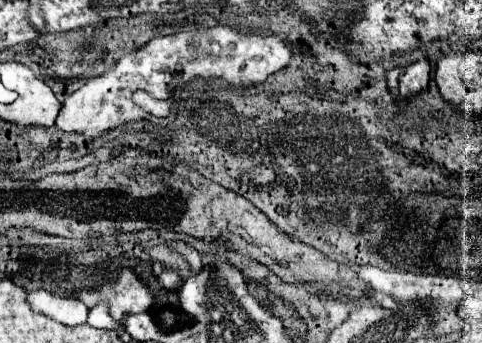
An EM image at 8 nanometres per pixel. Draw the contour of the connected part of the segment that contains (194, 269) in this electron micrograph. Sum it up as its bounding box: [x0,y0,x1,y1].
[144,241,202,279]

